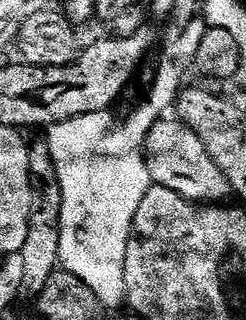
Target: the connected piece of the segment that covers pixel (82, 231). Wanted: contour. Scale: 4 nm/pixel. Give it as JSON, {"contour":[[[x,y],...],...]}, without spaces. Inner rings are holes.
{"contour":[[[197,18],[175,31],[175,36],[162,48],[162,57],[154,72],[154,85],[146,101],[136,105],[123,124],[114,124],[109,111],[92,112],[51,124],[47,131],[50,133],[45,133],[64,198],[60,214],[60,264],[65,271],[76,274],[101,303],[120,300],[126,304],[124,262],[128,242],[136,210],[152,191],[144,151],[146,139],[155,122],[163,119],[169,108],[171,111],[175,107],[178,94],[187,83],[186,75],[196,65],[196,50],[206,30],[205,21]]]}

